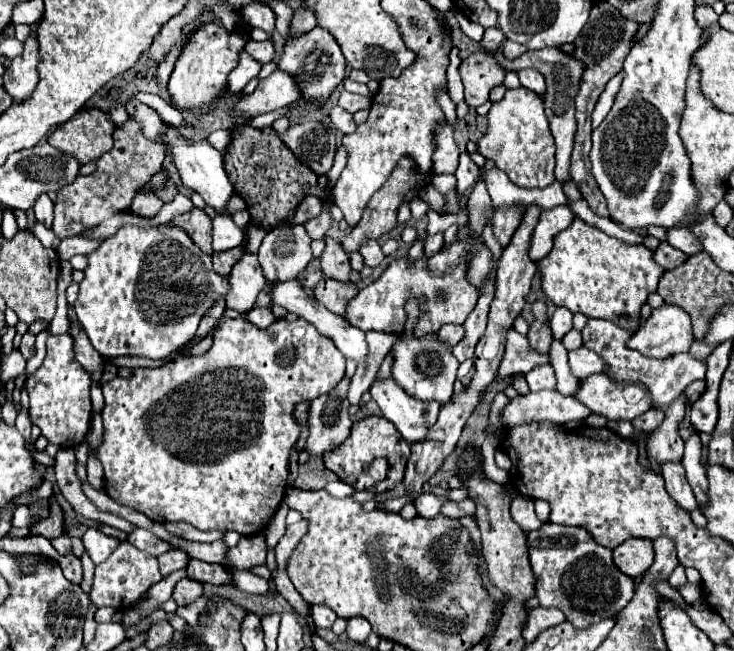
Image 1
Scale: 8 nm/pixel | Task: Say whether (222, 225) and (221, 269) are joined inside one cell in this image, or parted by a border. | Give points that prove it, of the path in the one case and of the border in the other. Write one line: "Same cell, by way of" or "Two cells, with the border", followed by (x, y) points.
Two cells, with the border (213, 253), (228, 252), (230, 251), (230, 249), (235, 249), (237, 246), (244, 246)

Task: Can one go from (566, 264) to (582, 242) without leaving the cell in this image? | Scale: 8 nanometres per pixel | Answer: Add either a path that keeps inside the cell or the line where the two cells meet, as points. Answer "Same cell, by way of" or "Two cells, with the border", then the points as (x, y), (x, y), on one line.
Same cell, by way of (572, 253)

